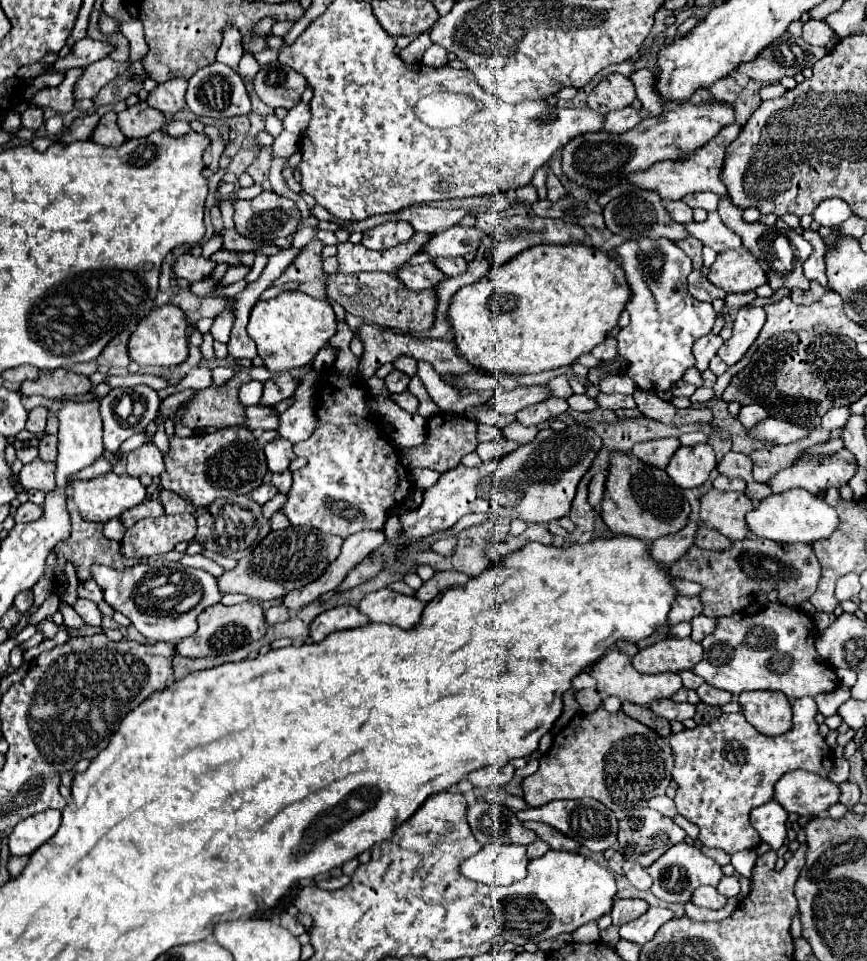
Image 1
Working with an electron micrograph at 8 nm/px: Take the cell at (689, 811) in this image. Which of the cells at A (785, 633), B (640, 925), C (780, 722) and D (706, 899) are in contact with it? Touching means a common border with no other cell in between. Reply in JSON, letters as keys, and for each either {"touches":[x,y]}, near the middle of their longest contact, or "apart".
{"A":{"touches":[802,696]},"B":"apart","C":{"touches":[763,733]},"D":"apart"}

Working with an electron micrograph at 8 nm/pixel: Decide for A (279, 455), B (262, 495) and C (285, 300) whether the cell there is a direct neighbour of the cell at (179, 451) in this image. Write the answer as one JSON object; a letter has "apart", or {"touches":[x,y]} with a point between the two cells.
{"A":{"touches":[266,461]},"B":{"touches":[257,487]},"C":"apart"}

